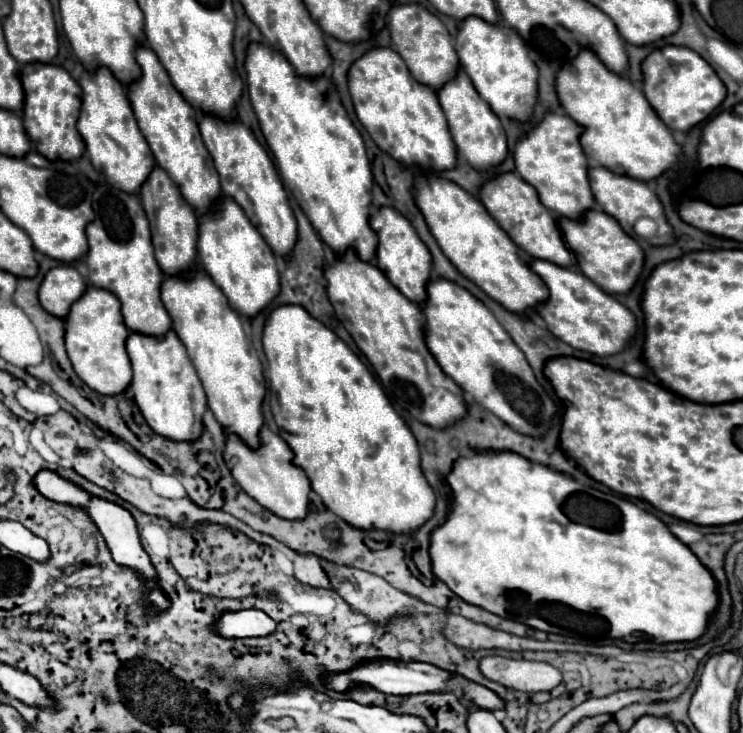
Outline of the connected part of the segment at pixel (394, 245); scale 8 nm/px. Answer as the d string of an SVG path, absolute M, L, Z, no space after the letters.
M380 208L378 214L370 218L370 226L378 236L376 248L376 266L388 276L388 280L412 302L424 304L426 300L426 282L430 278L430 264L432 256L426 244L418 238L412 224L396 212L396 208Z

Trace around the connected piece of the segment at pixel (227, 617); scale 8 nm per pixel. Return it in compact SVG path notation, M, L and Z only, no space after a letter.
M250 608L238 612L222 612L214 620L212 630L222 638L258 638L272 634L276 626L276 620L272 620L264 610Z

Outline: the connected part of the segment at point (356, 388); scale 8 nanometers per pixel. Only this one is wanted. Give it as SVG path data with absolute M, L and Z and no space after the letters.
M282 304L278 308L274 308L264 324L264 332L262 332L262 346L264 346L264 354L268 360L268 378L270 378L270 396L272 396L272 414L274 414L274 422L278 427L278 434L288 442L288 446L294 452L294 464L300 466L304 470L304 474L308 476L312 490L322 498L324 506L330 508L336 516L340 516L342 520L346 520L348 524L352 524L354 528L362 528L362 530L370 530L370 528L380 528L380 530L388 530L388 532L398 532L398 534L410 534L414 532L418 526L422 526L434 512L434 504L436 504L436 496L430 488L430 484L424 480L424 474L420 470L420 450L416 444L416 438L412 436L410 428L406 426L406 422L396 414L396 410L392 408L390 400L386 398L384 390L380 388L380 384L374 380L374 376L370 374L370 370L364 366L364 362L328 328L324 326L320 320L316 320L314 316L308 316L308 312L304 312L304 308L296 306L296 304Z

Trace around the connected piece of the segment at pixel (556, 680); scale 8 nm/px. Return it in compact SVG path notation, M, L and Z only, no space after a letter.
M486 656L480 660L480 672L492 682L520 692L552 690L562 682L560 670L546 662L512 660L504 656Z

